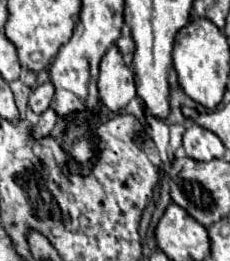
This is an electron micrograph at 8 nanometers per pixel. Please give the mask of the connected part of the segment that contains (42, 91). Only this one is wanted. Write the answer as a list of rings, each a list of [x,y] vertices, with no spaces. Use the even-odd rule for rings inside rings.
[[[51,82],[33,88],[33,92],[31,92],[31,96],[29,96],[29,106],[33,108],[33,112],[35,112],[37,116],[43,114],[43,112],[51,106],[53,94],[55,94],[55,88],[51,86]]]

